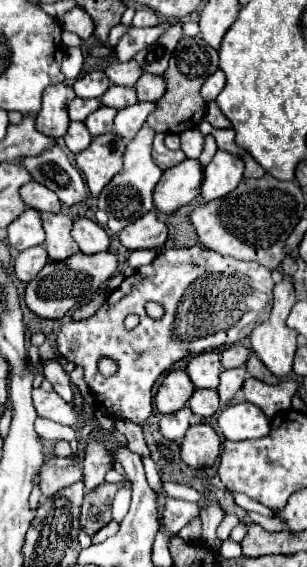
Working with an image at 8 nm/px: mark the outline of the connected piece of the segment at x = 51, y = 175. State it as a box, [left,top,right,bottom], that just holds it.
[21,143,87,207]

